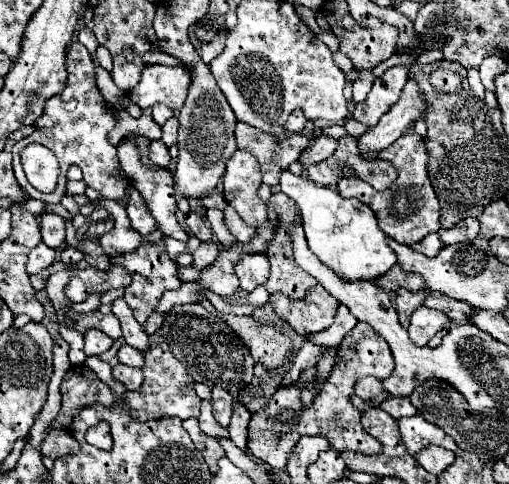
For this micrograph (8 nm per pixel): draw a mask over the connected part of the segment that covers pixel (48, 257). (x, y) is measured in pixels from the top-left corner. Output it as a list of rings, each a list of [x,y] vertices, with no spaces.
[[[47,244],[35,246],[33,252],[29,252],[29,262],[27,262],[27,274],[37,274],[45,268],[49,268],[55,262],[55,250],[49,248]]]

